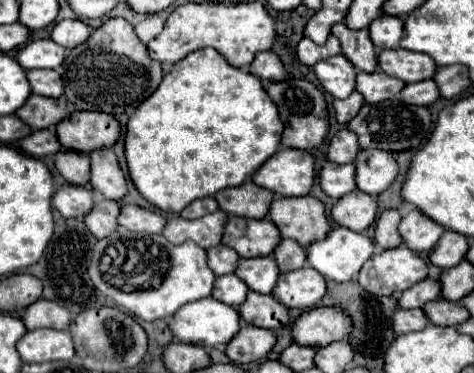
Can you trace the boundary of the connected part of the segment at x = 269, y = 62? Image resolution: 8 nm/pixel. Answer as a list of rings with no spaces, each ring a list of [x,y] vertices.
[[[267,50],[267,52],[257,52],[253,64],[249,66],[249,72],[259,76],[263,82],[281,82],[281,80],[287,80],[287,70],[281,62],[281,58],[273,52],[273,50]]]

